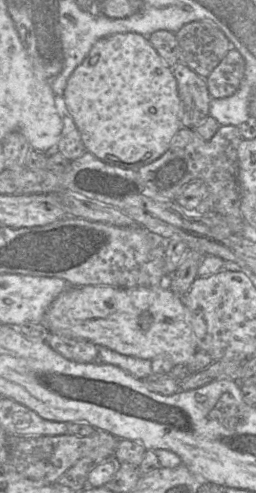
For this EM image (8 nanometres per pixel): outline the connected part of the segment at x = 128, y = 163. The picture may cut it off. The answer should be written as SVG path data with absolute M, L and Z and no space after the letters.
M134 32L98 40L68 79L64 100L86 150L110 165L125 169L137 171L158 159L181 128L180 98L172 69L163 62L148 37Z

